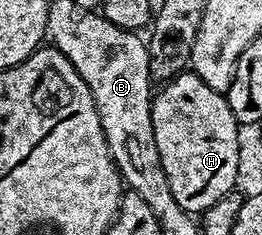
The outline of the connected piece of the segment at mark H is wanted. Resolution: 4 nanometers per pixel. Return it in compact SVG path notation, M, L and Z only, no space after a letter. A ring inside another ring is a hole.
M186 72L160 87L161 90L152 95L153 127L155 128L155 144L159 144L159 156L163 164L163 172L167 172L167 184L171 184L171 196L179 200L179 208L197 216L215 200L227 196L236 184L236 173L239 170L238 120L231 112L226 95L215 92L199 80L199 76Z

